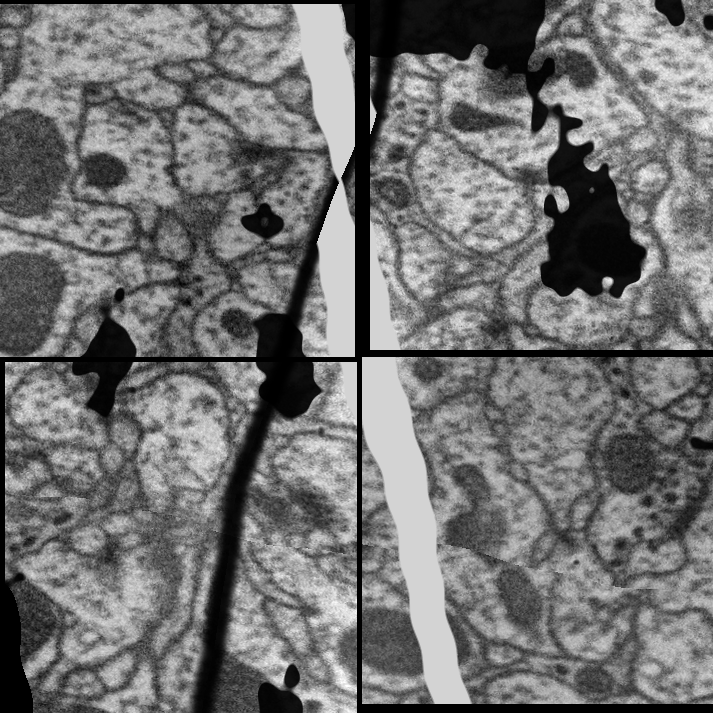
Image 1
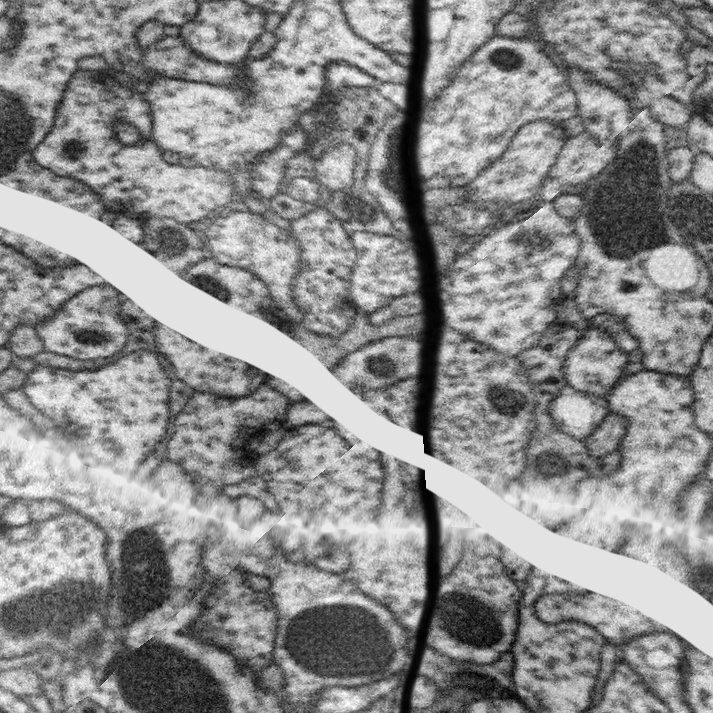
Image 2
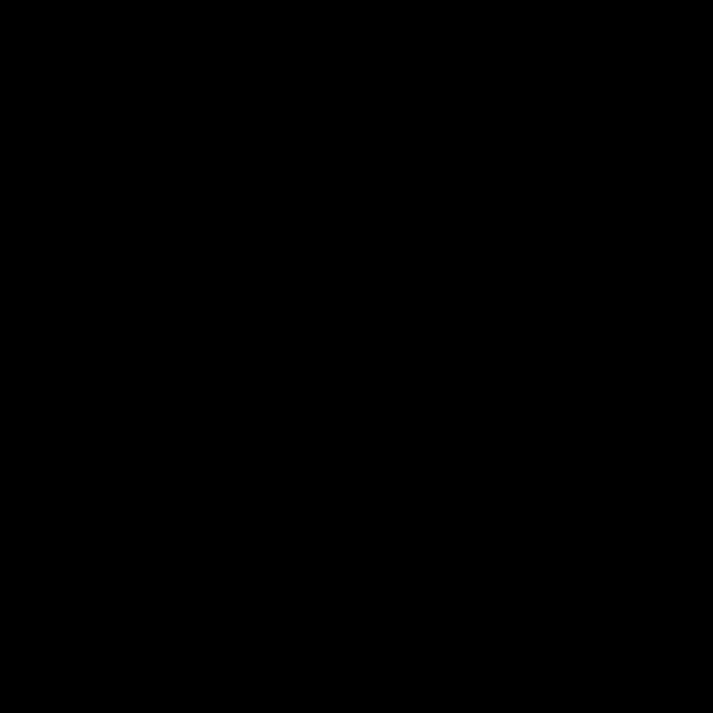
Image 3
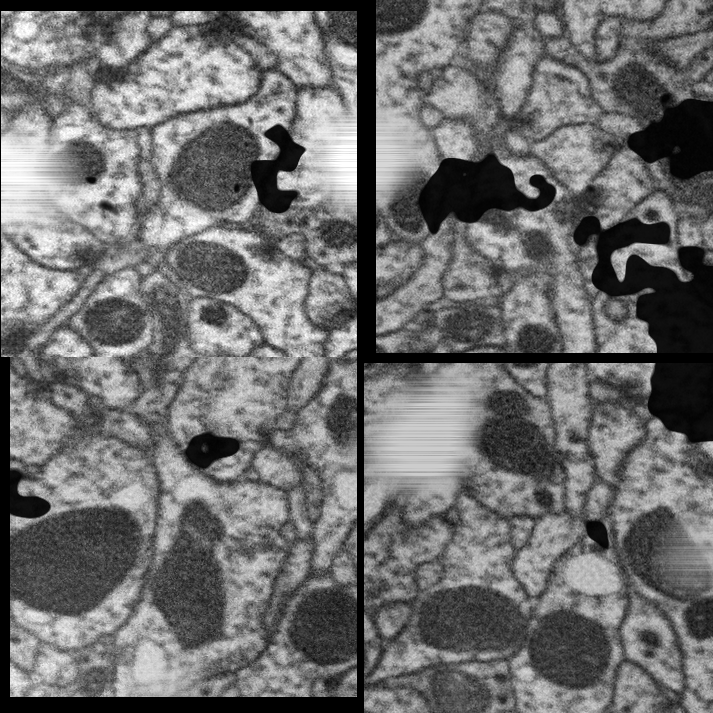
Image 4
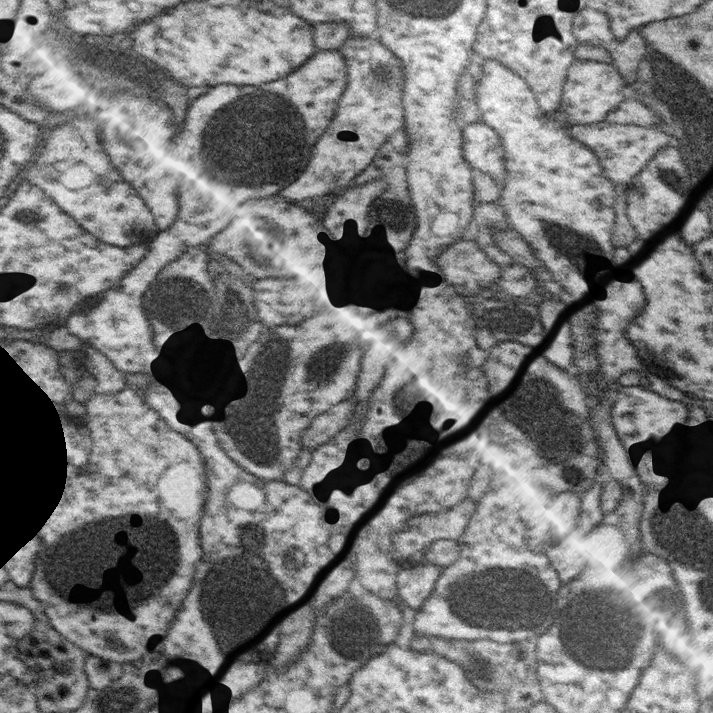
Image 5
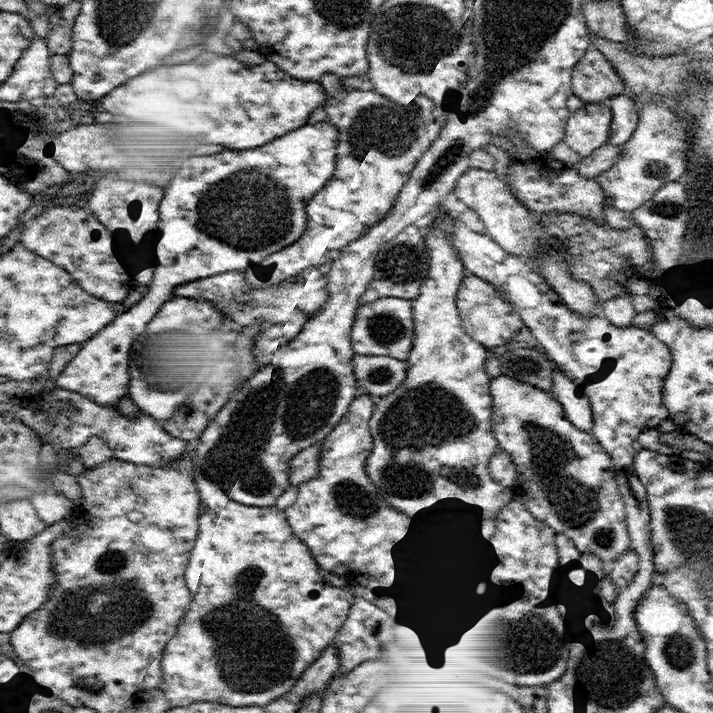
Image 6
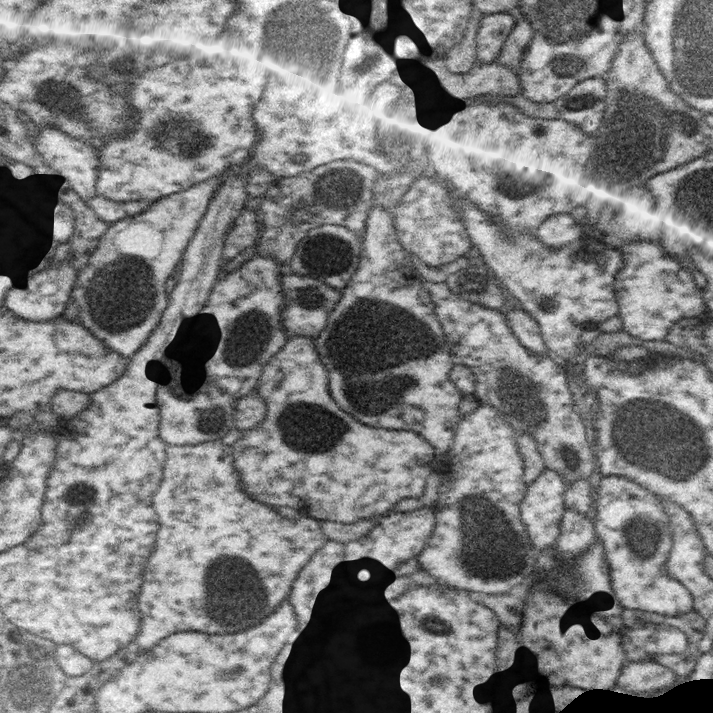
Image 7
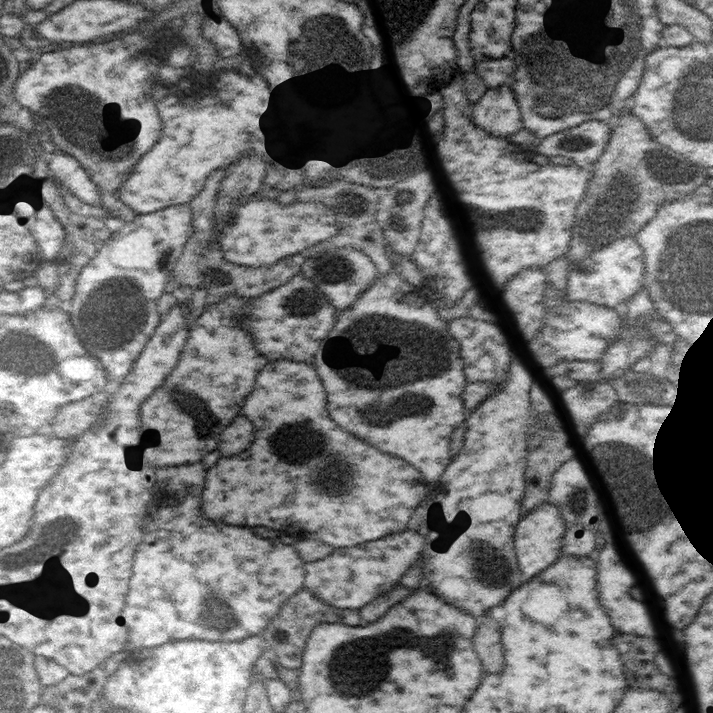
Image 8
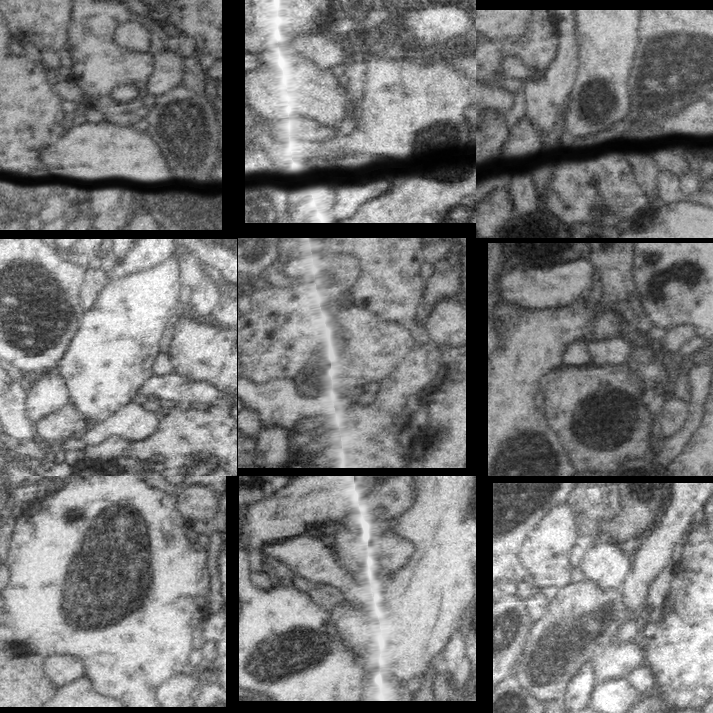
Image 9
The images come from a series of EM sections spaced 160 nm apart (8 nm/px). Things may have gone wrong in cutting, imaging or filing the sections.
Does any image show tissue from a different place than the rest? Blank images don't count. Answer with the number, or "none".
9

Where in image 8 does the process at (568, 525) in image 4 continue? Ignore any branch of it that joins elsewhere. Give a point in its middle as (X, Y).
(538, 536)

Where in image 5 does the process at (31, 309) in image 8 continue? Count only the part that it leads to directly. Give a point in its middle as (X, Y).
(242, 142)

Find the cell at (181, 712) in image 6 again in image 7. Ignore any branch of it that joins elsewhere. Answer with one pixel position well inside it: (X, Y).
(192, 673)

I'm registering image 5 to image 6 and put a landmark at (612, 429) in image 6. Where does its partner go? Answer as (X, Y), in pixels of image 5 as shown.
(590, 374)

